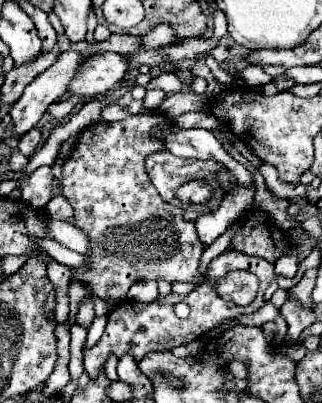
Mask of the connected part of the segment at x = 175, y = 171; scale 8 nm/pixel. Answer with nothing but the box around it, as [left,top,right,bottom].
[146,151,222,201]

